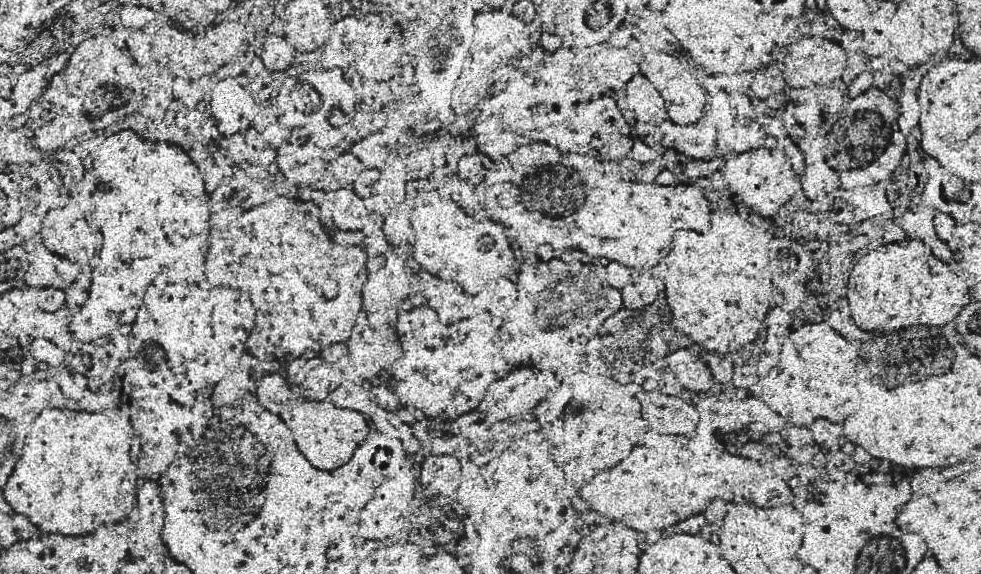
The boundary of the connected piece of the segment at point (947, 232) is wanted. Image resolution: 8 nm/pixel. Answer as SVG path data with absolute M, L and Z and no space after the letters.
M936 213L934 215L934 229L942 241L948 241L956 229L956 221L946 213Z

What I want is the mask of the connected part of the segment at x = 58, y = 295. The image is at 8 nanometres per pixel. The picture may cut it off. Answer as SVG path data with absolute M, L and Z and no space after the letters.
M40 287L36 289L36 303L44 309L44 311L56 311L66 299L64 289L58 287Z

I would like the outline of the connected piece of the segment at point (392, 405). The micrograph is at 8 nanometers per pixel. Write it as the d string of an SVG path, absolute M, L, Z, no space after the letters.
M374 385L374 387L368 391L368 399L370 399L372 403L376 403L376 405L382 405L382 407L390 409L390 411L396 411L396 407L398 407L398 403L396 403L396 399L394 399L394 393L392 393L390 389L386 389L384 385Z

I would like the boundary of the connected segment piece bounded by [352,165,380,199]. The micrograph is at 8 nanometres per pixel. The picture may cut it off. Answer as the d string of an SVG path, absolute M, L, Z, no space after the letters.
M366 165L364 167L364 171L358 175L358 179L354 181L354 185L352 185L352 191L358 195L358 197L368 197L370 195L370 191L372 191L372 187L376 185L376 181L378 181L378 175L380 175L380 171L376 169L376 167L370 167L370 165Z

